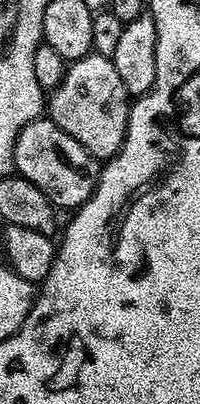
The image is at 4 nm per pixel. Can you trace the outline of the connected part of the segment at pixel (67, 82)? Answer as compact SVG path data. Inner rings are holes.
M106 54L82 56L67 67L64 78L48 96L48 116L60 130L72 134L95 161L105 162L122 149L132 97L124 90L113 59Z

